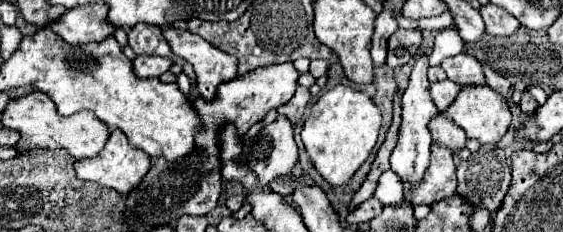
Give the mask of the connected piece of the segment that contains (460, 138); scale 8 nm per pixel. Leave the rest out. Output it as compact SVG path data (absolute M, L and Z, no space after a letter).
M438 113L436 119L432 119L432 123L428 123L428 129L432 133L432 139L450 147L450 151L460 151L466 145L464 131L460 131L460 127L456 127L456 123L452 123L442 113Z

